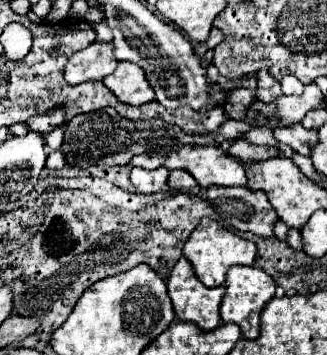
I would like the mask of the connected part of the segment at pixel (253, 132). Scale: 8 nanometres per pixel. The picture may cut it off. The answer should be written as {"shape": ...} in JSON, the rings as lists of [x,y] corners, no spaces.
{"shape":[[[251,127],[247,133],[243,133],[239,137],[253,143],[253,145],[277,145],[277,139],[273,137],[273,131],[269,131],[269,129]]]}

